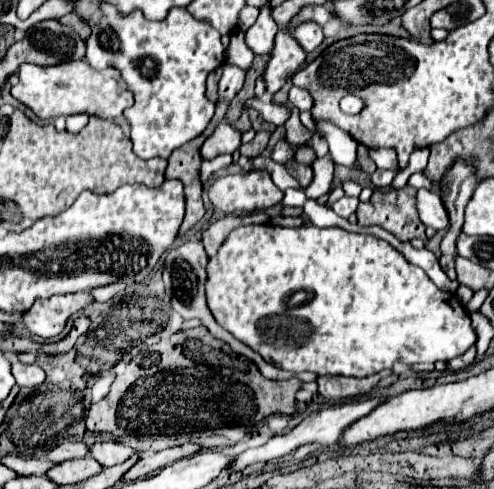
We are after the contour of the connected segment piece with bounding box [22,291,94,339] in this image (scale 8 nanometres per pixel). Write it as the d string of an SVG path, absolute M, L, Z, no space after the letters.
M78 291L78 293L66 293L66 295L54 295L50 299L38 299L34 301L34 305L30 309L26 309L22 313L22 321L24 325L30 329L30 333L42 337L42 339L52 339L56 335L60 335L66 327L66 321L74 315L74 313L80 313L84 307L92 305L94 303L94 297L90 291Z

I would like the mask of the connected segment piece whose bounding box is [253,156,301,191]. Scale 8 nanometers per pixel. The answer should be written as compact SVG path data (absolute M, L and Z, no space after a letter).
M263 156L254 157L253 167L255 169L265 169L270 175L273 183L282 191L289 188L299 189L298 181L286 170L285 165L273 161L271 158Z

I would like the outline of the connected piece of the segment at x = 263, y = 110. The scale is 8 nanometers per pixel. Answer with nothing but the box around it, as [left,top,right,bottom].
[246,97,290,127]

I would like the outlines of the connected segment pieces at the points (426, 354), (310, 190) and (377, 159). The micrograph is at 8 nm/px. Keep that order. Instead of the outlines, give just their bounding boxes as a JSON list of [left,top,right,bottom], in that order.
[[206,225,476,377],[304,155,334,199],[370,149,398,171]]

